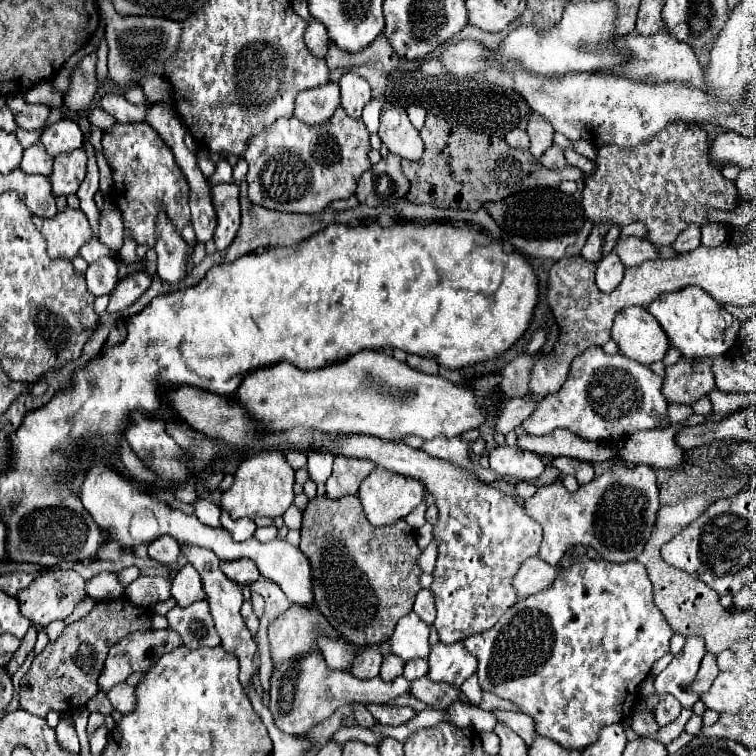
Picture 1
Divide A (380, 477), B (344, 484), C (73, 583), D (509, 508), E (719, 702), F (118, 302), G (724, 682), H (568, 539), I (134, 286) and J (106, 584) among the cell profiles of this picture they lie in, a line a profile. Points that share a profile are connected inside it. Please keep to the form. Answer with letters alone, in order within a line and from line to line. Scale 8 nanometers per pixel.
A
B
C
D
E G
F I
H
J

